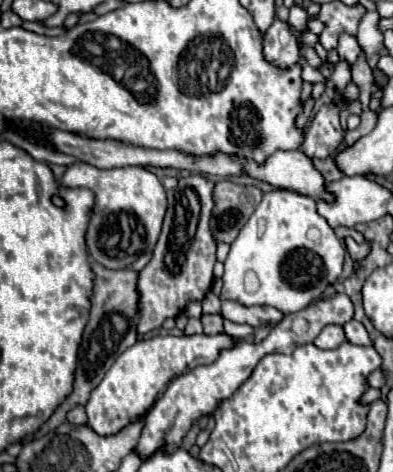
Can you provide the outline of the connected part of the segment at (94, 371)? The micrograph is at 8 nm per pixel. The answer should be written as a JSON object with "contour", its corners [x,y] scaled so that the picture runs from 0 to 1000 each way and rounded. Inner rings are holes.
{"contour":[[[232,551],[232,572],[242,581],[237,593],[237,627],[232,627],[232,665],[226,682],[211,699],[211,725],[201,733],[201,767],[191,780],[191,809],[186,831],[170,839],[170,847],[140,869],[130,890],[99,911],[99,919],[120,919],[125,911],[145,907],[165,894],[165,881],[181,864],[196,856],[221,856],[232,831],[252,818],[267,788],[282,780],[282,771],[298,763],[308,746],[318,746],[328,733],[349,725],[349,576],[338,572],[277,572],[242,551]]]}

